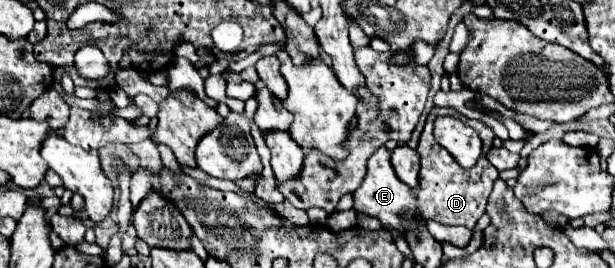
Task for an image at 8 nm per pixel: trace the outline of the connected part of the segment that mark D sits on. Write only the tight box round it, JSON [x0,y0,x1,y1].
[417,107,499,229]

